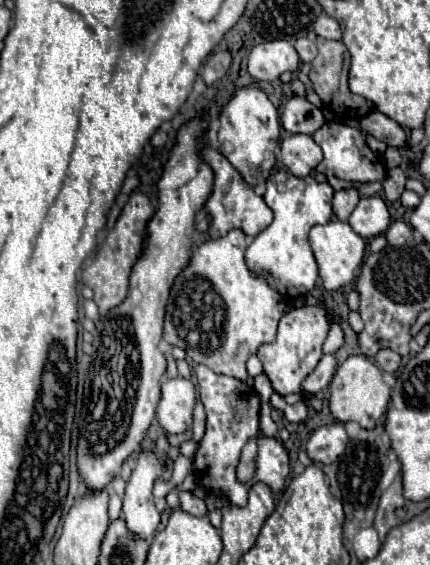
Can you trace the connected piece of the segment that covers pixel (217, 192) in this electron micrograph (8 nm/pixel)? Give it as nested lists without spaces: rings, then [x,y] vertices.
[[[205,144],[205,148],[203,148],[203,158],[207,160],[207,164],[215,172],[215,186],[213,186],[213,192],[211,192],[209,200],[205,202],[205,210],[213,218],[211,228],[209,228],[209,236],[211,238],[221,238],[231,228],[239,228],[247,236],[257,236],[259,232],[263,232],[263,228],[267,228],[273,220],[273,212],[265,204],[265,200],[259,198],[253,192],[253,188],[243,182],[241,174],[227,162],[227,158],[223,154],[219,154],[217,150],[213,150],[209,144]]]

